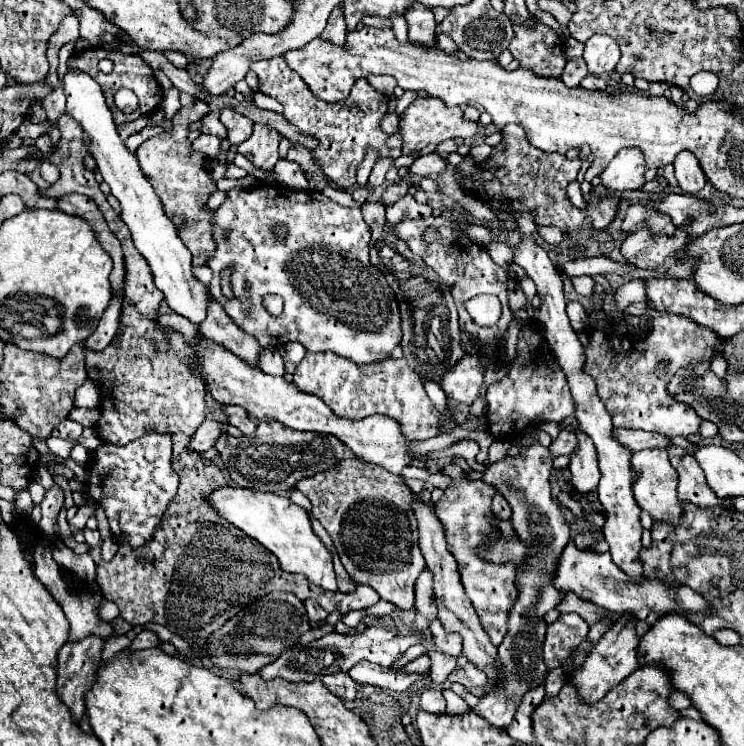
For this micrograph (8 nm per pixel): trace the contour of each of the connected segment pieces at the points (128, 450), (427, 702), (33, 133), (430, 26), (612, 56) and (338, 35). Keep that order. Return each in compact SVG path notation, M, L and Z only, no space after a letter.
M147 434L127 446L101 444L91 452L87 472L87 492L105 508L113 538L131 548L149 542L179 486L179 476L171 468L171 436Z
M425 690L421 694L421 708L433 714L443 714L445 712L445 698L441 690Z
M25 120L25 122L19 126L17 136L21 136L23 140L27 140L27 138L37 140L39 136L49 134L49 132L51 132L51 128L53 128L53 124L55 124L55 122L41 122L41 124L33 124L33 122Z
M415 4L413 10L407 10L405 20L409 24L409 42L425 48L437 46L437 22L433 20L431 10Z
M593 36L585 42L583 60L595 76L611 72L619 62L619 46L611 40L611 36Z
M337 6L327 22L327 38L331 38L333 44L345 44L345 18L343 18L343 10Z

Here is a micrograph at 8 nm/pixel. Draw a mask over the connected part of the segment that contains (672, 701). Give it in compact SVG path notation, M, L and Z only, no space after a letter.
M671 692L671 696L669 696L669 706L675 708L675 710L683 710L683 708L689 708L691 702L689 702L689 698L687 698L685 694L681 694L681 692Z

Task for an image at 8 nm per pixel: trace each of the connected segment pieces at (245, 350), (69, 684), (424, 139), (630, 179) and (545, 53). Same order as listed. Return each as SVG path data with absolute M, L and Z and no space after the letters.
M219 302L209 304L207 320L199 326L199 332L217 344L223 344L229 352L239 356L249 366L259 366L259 358L263 348L253 340L253 336L245 334L241 328L233 324L233 320L223 312Z
M87 636L79 642L67 642L57 656L57 696L67 704L75 722L85 714L85 692L95 682L95 668L101 662L103 640Z
M431 96L417 98L399 118L399 134L403 138L403 154L431 154L435 148L449 138L473 138L477 134L477 122L465 122L463 112L457 106L445 106L441 100Z
M623 148L601 172L601 184L609 192L641 190L645 184L645 158L637 148Z
M535 22L531 30L515 26L515 38L509 44L509 52L519 60L519 66L537 76L561 76L565 68L561 38L541 22Z

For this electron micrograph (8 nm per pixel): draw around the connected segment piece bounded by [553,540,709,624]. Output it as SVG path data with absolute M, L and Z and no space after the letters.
M573 540L567 542L567 548L563 548L563 556L559 556L553 584L561 594L573 592L581 600L593 602L611 612L631 614L633 618L643 620L647 624L653 624L659 616L663 616L667 612L687 614L687 612L707 612L707 608L709 608L709 604L703 600L703 596L699 596L697 592L693 592L687 586L675 588L675 586L663 584L661 580L643 580L641 584L633 584L615 566L609 552L603 552L603 554L595 554L591 550L585 552L585 550L579 550L573 544Z

